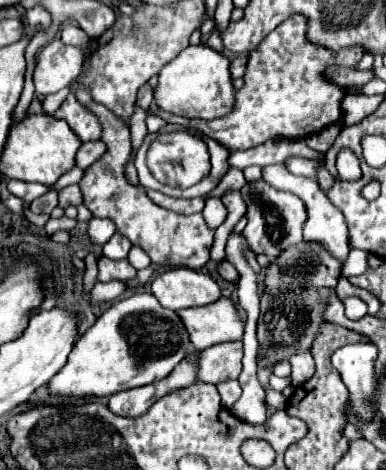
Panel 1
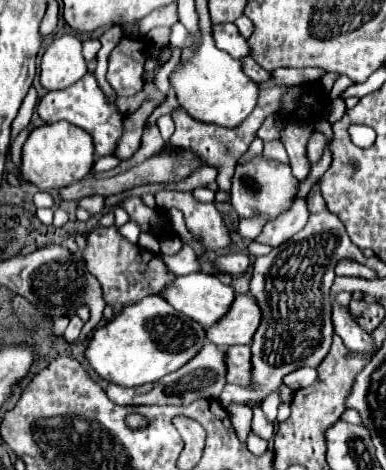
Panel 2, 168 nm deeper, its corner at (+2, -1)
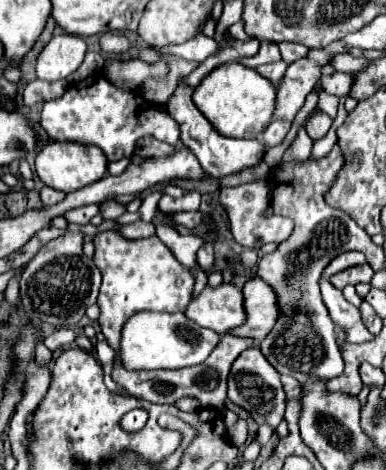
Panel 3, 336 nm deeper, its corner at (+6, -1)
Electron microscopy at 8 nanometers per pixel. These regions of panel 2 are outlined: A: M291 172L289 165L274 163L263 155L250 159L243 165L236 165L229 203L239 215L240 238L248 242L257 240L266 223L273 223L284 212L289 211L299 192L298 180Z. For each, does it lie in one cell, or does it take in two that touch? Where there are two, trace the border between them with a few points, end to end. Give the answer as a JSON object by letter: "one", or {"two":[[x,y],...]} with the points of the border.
{"A":{"two":[[240,219],[260,214],[268,222]]}}

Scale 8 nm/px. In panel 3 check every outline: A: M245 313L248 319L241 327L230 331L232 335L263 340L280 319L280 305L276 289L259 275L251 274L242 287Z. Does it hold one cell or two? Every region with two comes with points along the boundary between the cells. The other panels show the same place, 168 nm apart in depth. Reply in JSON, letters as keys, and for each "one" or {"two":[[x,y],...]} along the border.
{"A":"one"}

